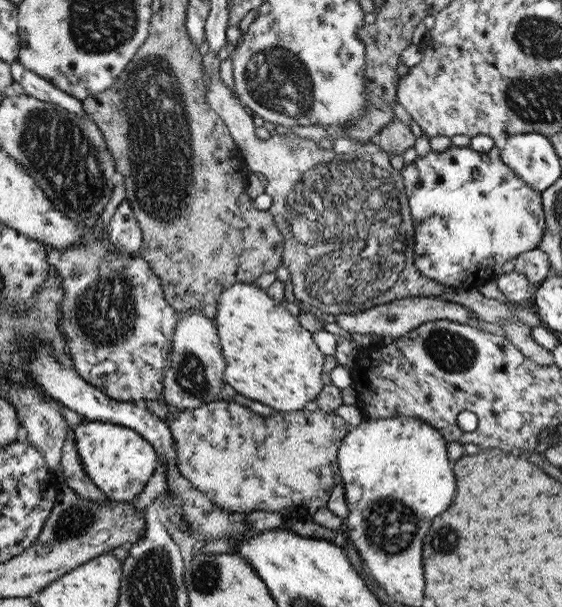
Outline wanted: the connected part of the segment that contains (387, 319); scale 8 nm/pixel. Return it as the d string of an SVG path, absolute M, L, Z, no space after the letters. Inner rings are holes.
M407 296L406 298L393 300L391 303L386 301L382 305L374 306L372 309L362 313L344 314L335 317L339 327L342 327L343 333L370 333L377 336L385 336L387 340L392 337L401 337L409 333L411 329L433 321L443 319L447 321L459 322L465 324L468 319L477 320L478 318L469 312L466 308L461 308L458 304L434 297Z

